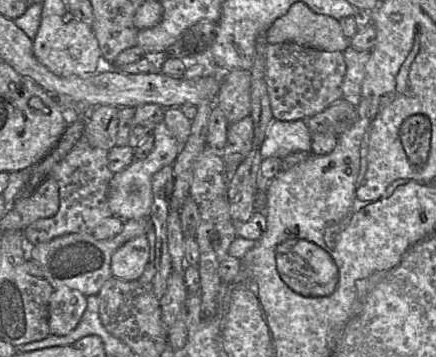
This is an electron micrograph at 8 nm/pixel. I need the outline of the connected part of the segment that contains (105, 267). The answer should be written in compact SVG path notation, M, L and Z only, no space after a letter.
M130 219L124 221L122 231L116 236L105 239L97 240L94 238L92 233L70 233L62 236L55 237L49 241L39 243L34 246L28 246L25 242L28 250L27 256L29 259L32 259L39 263L41 266L44 278L52 285L54 289L60 287L68 287L71 289L78 290L85 296L98 295L103 284L112 277L111 271L111 258L115 251L124 245L126 242L147 233L149 225L149 219Z

